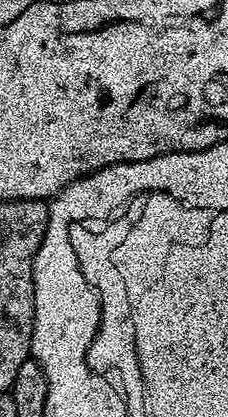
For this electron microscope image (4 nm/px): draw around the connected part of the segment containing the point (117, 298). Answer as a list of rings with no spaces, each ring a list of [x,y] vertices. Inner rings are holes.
[[[81,225],[79,228],[73,228],[72,234],[74,248],[78,248],[78,260],[82,260],[82,268],[86,268],[86,276],[90,276],[90,280],[94,280],[94,284],[102,288],[102,300],[106,300],[106,320],[102,320],[102,332],[98,332],[98,340],[94,340],[94,348],[90,348],[90,364],[94,364],[94,368],[102,368],[102,358],[112,348],[132,338],[135,331],[127,294],[123,291],[120,274],[116,274],[112,264],[112,250],[118,248],[118,236],[122,236],[122,229],[121,226],[115,225],[110,232],[100,234],[93,227]]]

